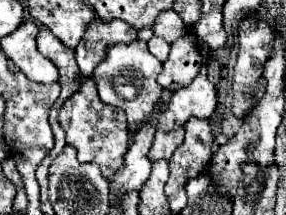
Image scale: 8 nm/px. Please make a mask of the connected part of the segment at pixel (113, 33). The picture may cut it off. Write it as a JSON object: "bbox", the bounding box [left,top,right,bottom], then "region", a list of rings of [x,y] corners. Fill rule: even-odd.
{"bbox":[76,17,136,77],"region":[[[94,17],[76,47],[76,63],[84,77],[90,77],[94,67],[106,57],[106,51],[114,43],[132,43],[136,41],[136,29],[124,23],[122,19],[102,21]]]}

